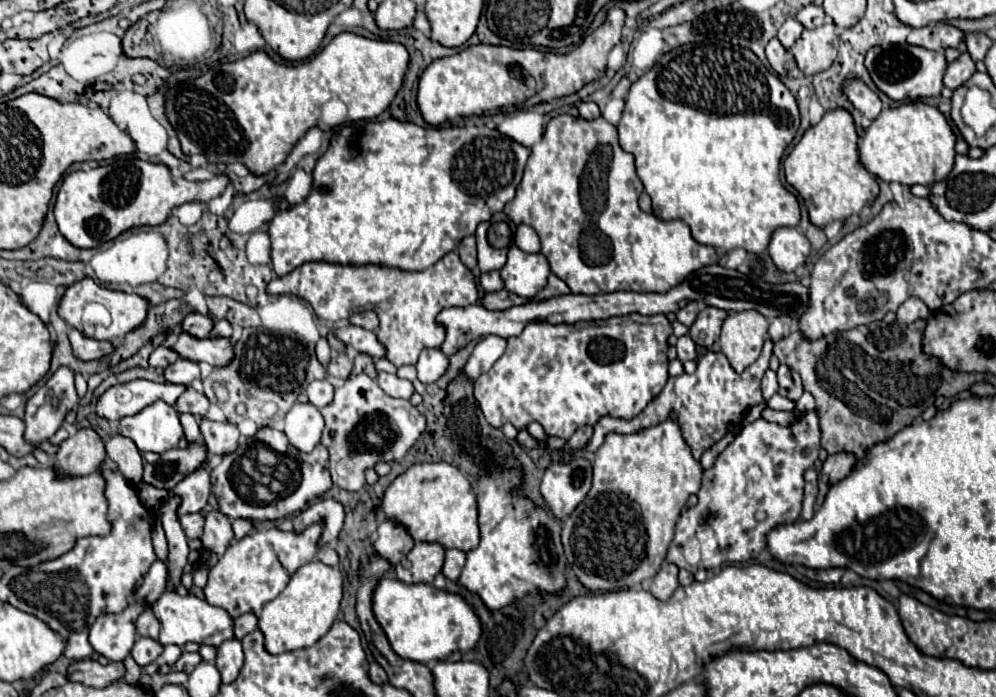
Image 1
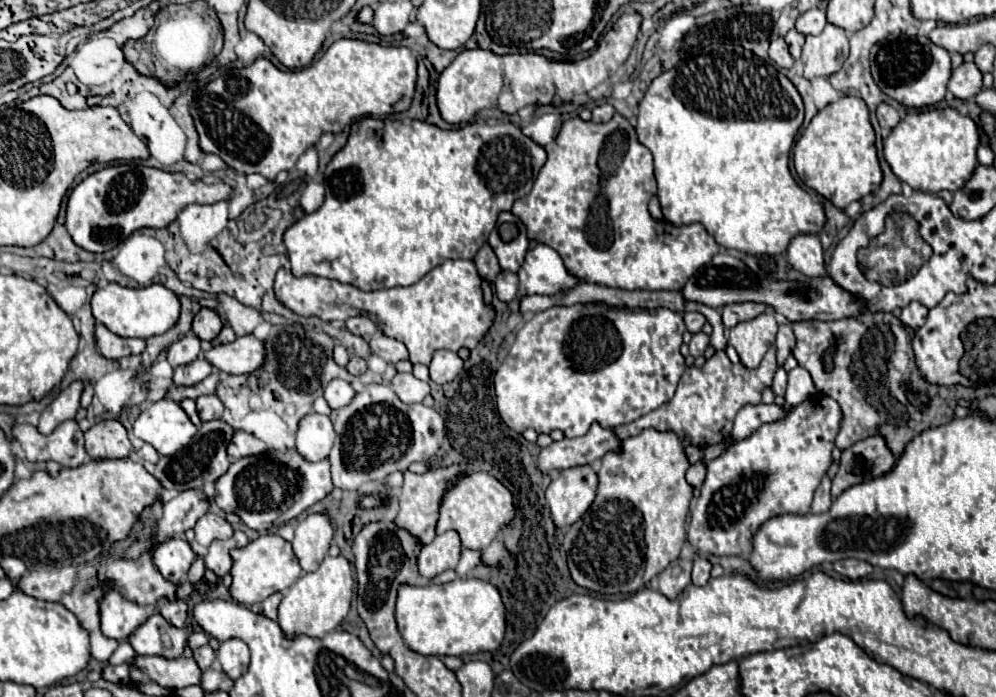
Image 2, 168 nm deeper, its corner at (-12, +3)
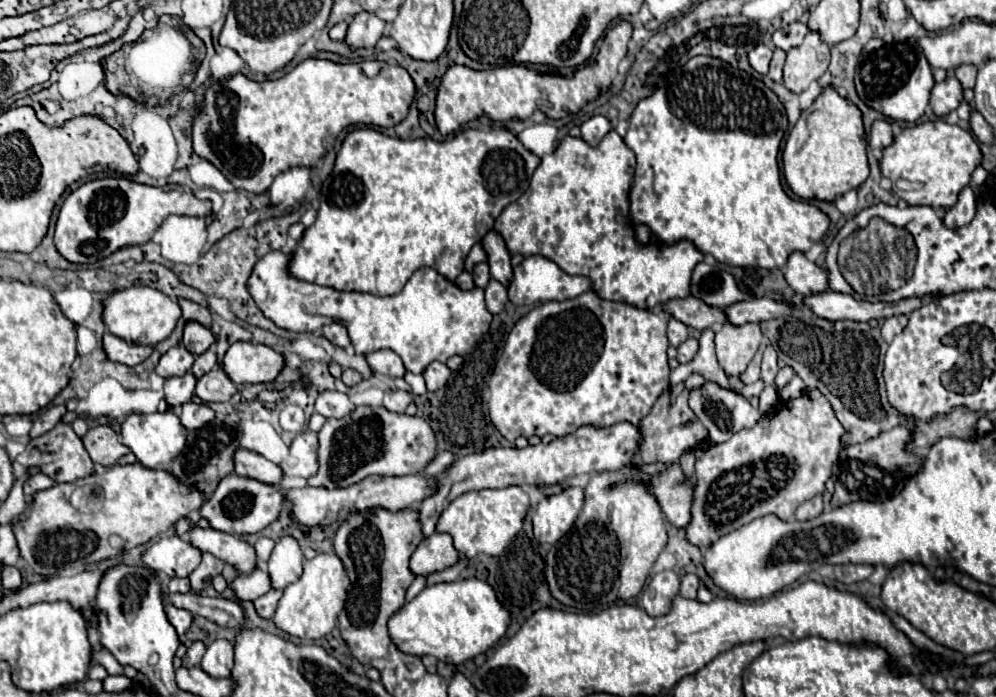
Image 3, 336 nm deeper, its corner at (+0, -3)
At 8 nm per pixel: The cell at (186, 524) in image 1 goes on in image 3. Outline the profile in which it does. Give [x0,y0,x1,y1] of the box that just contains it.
[189,528,257,574]

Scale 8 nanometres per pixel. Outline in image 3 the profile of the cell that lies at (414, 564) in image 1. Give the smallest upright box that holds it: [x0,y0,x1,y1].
[411,532,459,576]

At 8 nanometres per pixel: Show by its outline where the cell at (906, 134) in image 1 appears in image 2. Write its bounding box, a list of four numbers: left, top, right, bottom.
[883,108,979,194]

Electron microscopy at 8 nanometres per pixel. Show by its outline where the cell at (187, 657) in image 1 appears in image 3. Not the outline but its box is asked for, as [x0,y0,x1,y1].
[183,640,205,668]

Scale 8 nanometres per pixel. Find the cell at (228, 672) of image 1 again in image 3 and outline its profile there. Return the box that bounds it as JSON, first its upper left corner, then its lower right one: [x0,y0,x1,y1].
[201,640,233,678]

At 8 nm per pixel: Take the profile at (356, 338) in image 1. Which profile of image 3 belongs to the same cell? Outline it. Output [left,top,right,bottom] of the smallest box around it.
[367,350,405,378]

